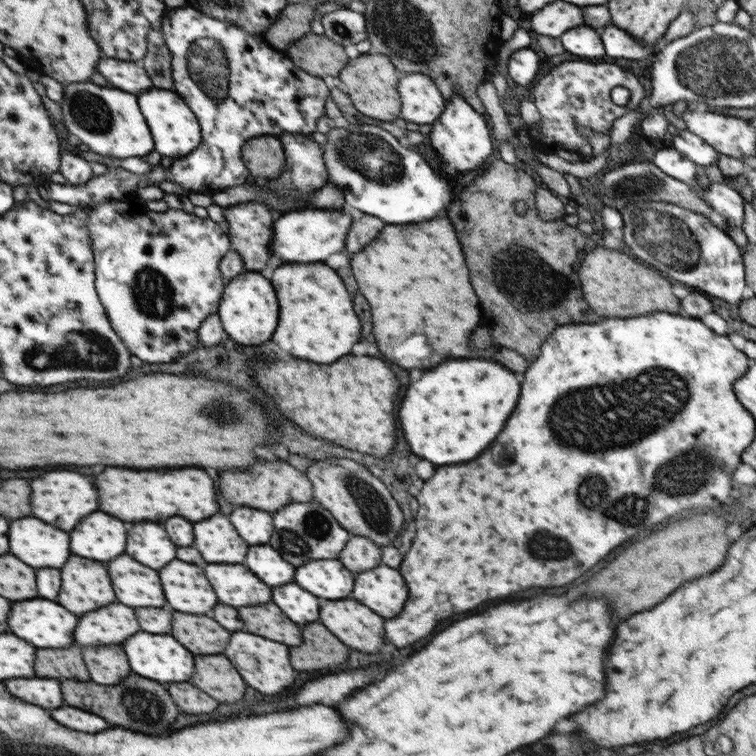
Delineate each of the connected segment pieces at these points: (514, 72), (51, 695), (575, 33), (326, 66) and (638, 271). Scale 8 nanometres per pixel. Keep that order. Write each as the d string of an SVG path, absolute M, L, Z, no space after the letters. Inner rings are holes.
M521 48L508 58L508 74L515 84L532 86L546 65L537 48Z
M14 678L8 680L8 690L36 706L58 708L64 704L60 684L54 678Z
M588 26L572 28L572 30L568 30L560 40L562 40L566 51L576 56L600 58L600 56L606 55L600 36L598 36L592 28L588 28Z
M312 32L289 45L286 53L298 68L315 77L338 76L348 63L342 45Z
M594 248L584 256L578 268L580 288L584 292L584 300L590 308L606 318L626 318L636 314L650 314L654 310L668 310L670 314L678 314L680 300L672 294L670 282L662 278L656 270L650 270L630 256L610 250L610 248Z

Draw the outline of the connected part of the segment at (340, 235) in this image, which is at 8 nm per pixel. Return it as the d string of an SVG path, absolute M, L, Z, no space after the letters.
M300 208L280 214L274 220L272 256L286 262L318 262L326 260L330 254L342 252L346 236L354 222L354 216L342 209Z

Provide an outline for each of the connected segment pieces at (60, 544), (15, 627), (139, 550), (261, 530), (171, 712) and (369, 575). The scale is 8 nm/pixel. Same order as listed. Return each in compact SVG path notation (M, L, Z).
M32 516L12 522L12 554L24 558L28 566L62 568L68 560L68 534Z
M34 598L34 600L24 600L16 602L12 606L12 634L18 638L24 638L26 642L32 642L36 648L66 648L72 644L72 630L76 626L78 618L70 614L66 608L62 608L56 602L44 600L44 598Z
M138 522L132 526L132 534L128 534L128 554L144 562L144 566L158 570L176 558L176 546L158 524Z
M236 508L230 514L232 526L244 538L244 542L252 544L266 544L272 536L272 516L264 510L254 508Z
M132 674L128 682L120 682L118 686L98 686L94 682L74 682L64 680L64 698L68 698L70 706L78 708L78 684L88 684L84 690L80 690L80 702L84 704L84 710L92 710L92 714L104 714L108 722L118 724L128 730L136 730L142 734L154 734L160 736L178 716L178 708L172 702L170 696L166 696L166 690L162 684L152 682L148 678L142 678L138 674Z
M376 566L356 576L352 596L382 618L394 618L408 598L408 588L398 570Z

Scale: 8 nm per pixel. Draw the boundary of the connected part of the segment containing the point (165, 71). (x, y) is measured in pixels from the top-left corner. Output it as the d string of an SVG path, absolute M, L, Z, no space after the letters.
M152 28L148 32L148 52L140 60L154 86L162 89L173 88L171 56L160 29Z

